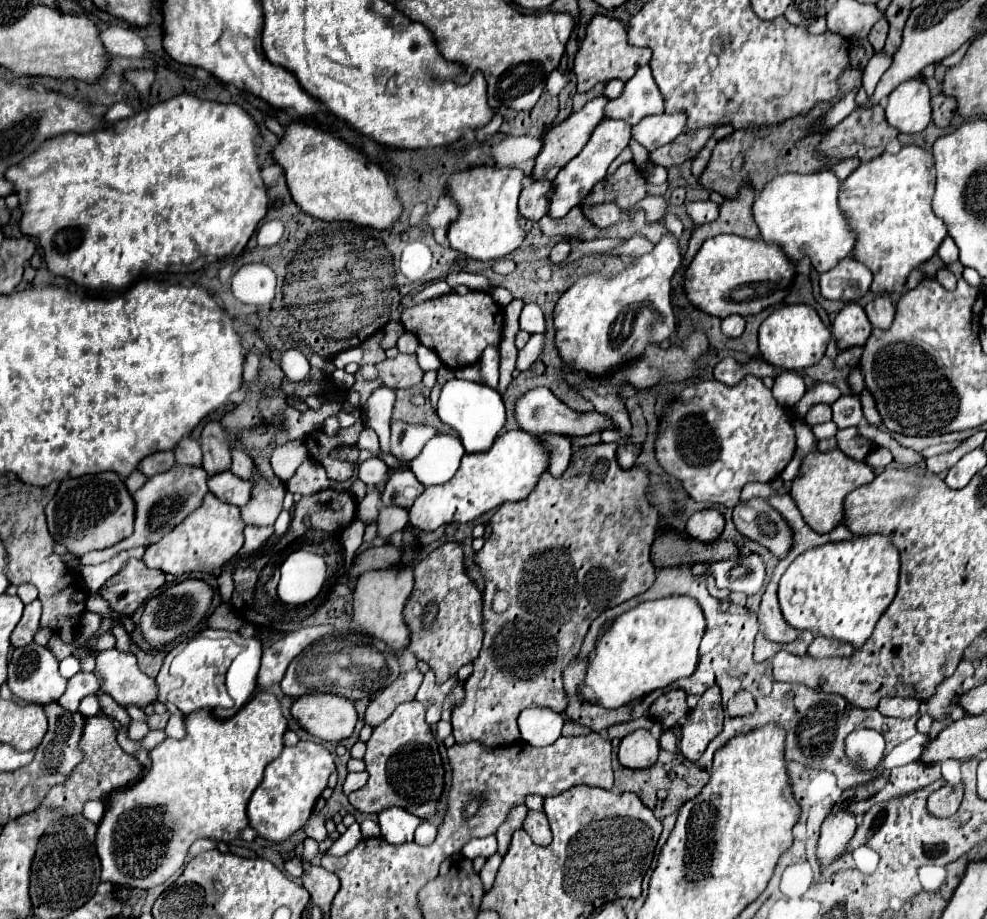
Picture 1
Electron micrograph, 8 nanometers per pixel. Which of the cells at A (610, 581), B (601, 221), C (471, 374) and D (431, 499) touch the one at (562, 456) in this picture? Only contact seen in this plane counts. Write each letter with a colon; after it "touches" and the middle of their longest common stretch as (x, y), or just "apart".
A: touches (564, 471)
B: apart
C: apart
D: touches (548, 450)

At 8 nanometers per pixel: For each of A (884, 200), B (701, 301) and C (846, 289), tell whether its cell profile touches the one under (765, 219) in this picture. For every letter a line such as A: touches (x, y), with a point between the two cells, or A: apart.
A: touches (848, 218)
B: touches (778, 246)
C: touches (835, 264)

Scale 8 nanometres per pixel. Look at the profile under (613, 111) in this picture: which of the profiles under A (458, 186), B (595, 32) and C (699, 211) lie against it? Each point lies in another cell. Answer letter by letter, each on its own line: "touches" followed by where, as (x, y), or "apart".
A: apart
B: touches (636, 71)
C: apart

